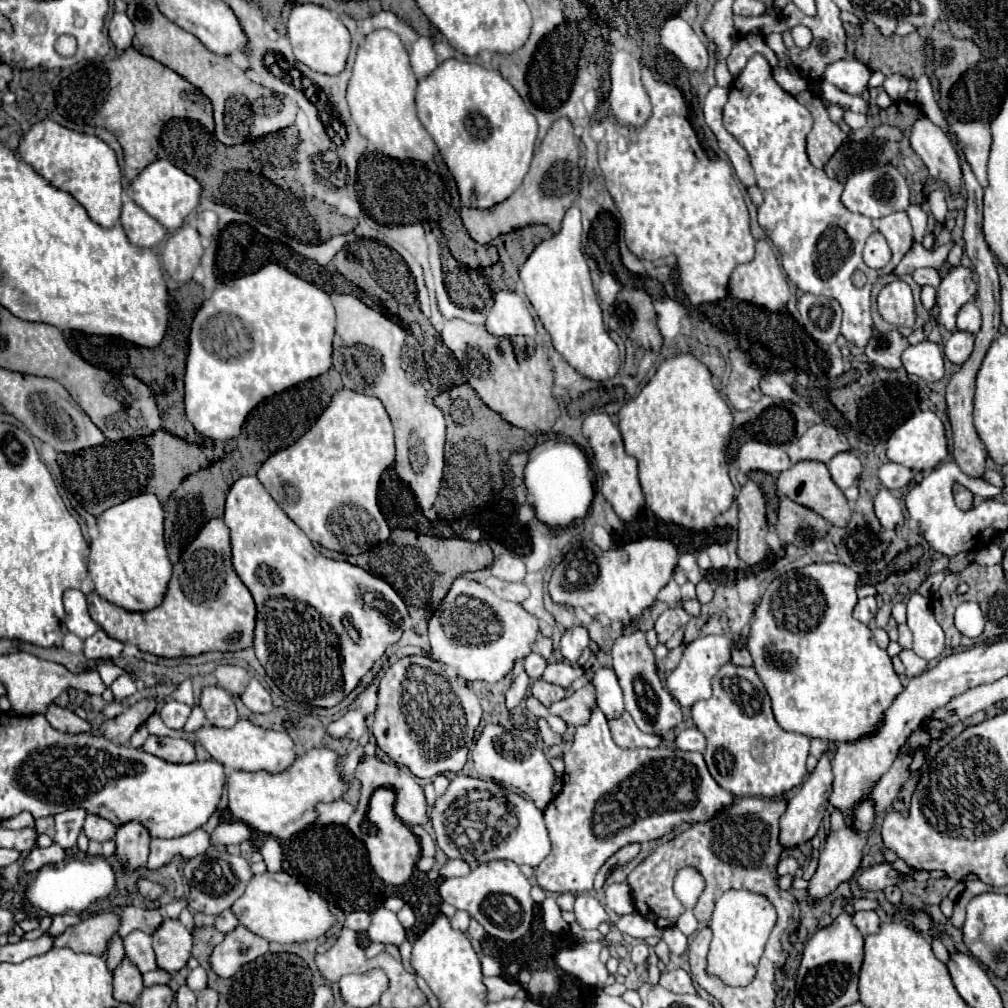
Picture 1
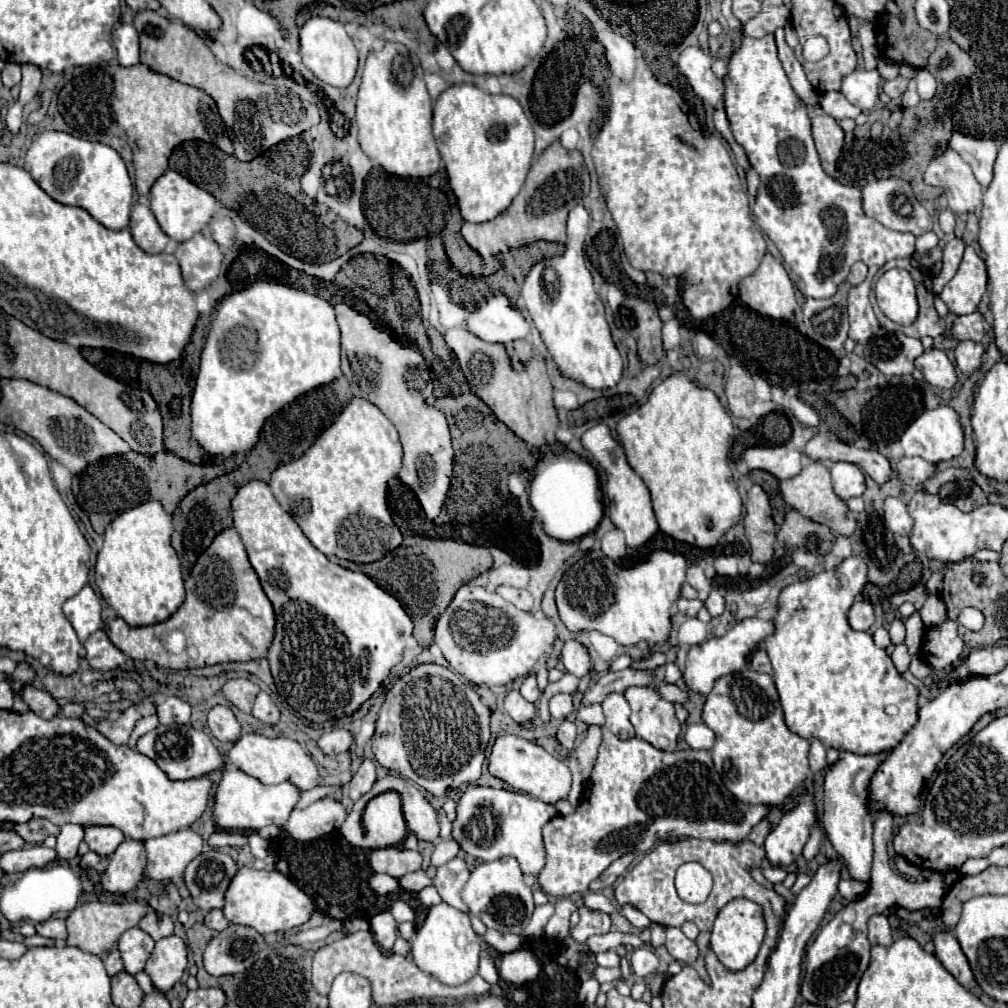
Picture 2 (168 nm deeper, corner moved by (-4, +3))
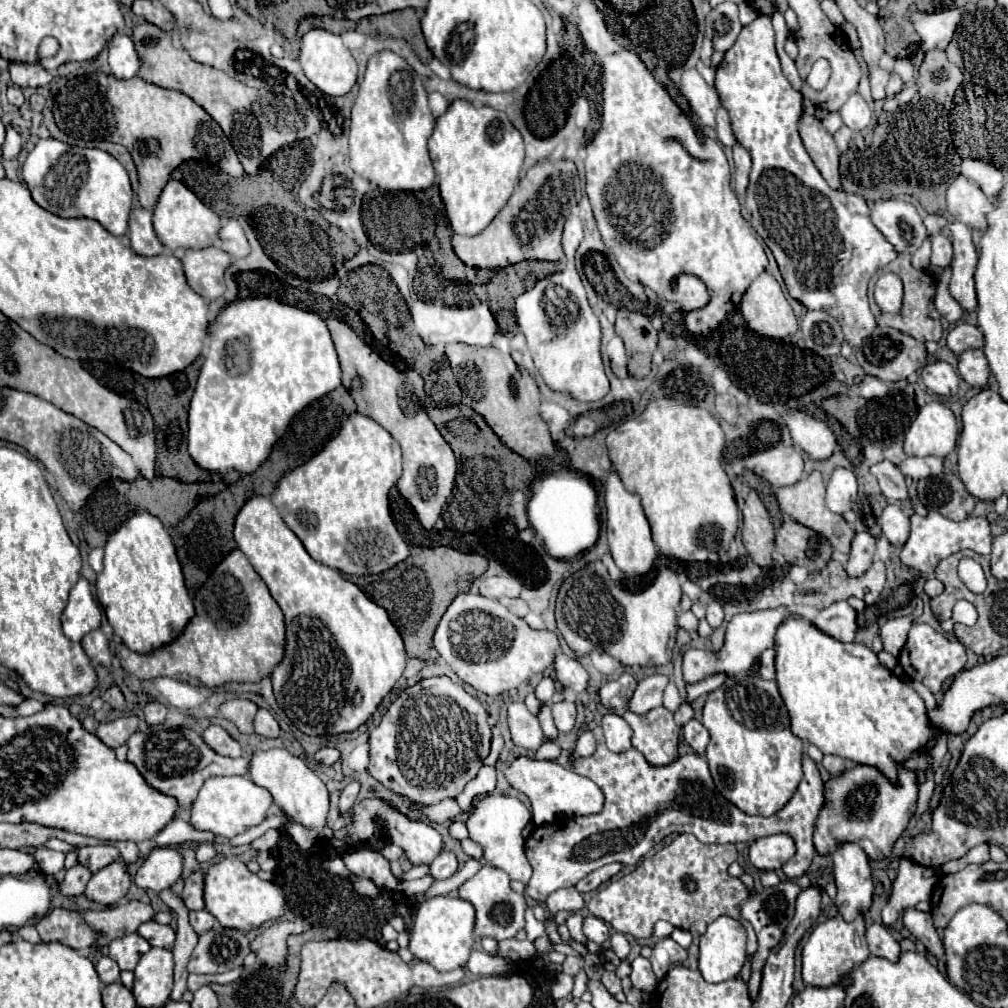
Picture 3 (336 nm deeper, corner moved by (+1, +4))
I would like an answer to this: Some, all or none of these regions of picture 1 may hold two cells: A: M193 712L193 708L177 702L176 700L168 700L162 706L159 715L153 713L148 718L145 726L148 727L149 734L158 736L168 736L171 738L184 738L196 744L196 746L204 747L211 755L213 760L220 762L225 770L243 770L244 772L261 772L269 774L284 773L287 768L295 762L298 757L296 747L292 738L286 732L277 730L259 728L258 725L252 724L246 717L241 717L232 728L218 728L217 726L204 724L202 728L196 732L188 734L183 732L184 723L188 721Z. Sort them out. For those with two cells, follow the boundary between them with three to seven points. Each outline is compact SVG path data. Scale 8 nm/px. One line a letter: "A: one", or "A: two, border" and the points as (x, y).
A: two, border (159, 715), (169, 728), (180, 729)

